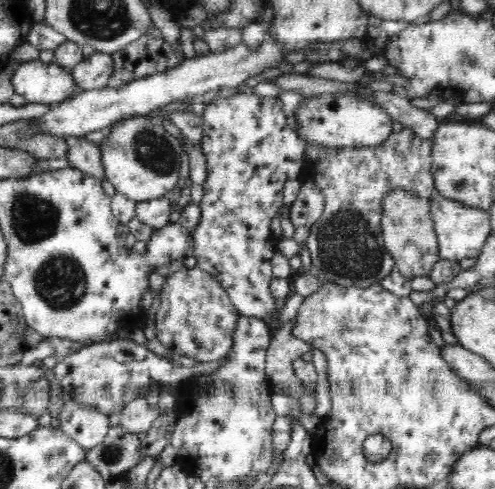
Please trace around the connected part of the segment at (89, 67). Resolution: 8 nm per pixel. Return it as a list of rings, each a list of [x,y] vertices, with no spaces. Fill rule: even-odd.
[[[95,53],[82,59],[82,62],[70,70],[73,79],[77,82],[72,97],[80,96],[85,90],[106,87],[113,72],[114,63],[111,54]]]

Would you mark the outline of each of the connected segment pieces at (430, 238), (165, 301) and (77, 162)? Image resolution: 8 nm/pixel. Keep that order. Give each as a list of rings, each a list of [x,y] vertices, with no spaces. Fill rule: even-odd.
[[[392,189],[381,204],[381,229],[384,246],[400,274],[408,280],[415,276],[430,276],[440,255],[429,199],[412,195],[404,189]]]
[[[183,266],[169,277],[159,295],[155,333],[156,339],[166,349],[192,357],[199,363],[217,361],[232,350],[234,332],[241,314],[215,276],[197,266]]]
[[[86,137],[65,138],[68,152],[65,156],[68,158],[69,166],[82,170],[88,175],[105,179],[105,174],[101,165],[101,148],[88,141]]]

